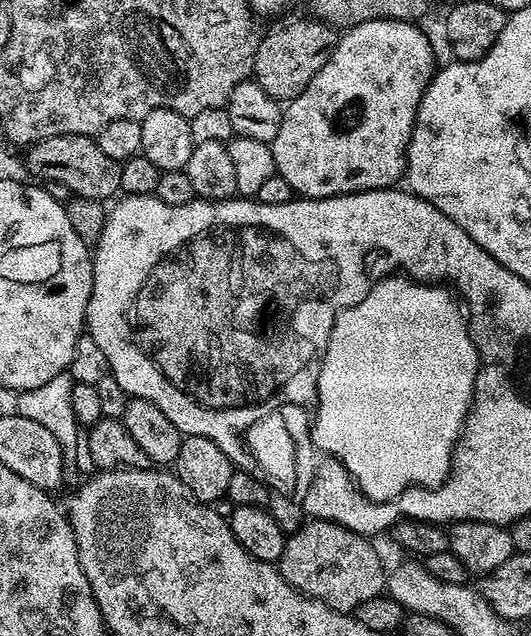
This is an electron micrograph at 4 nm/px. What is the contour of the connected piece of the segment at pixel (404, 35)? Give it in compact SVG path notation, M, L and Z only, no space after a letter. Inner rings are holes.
M372 20L371 22L363 22L354 28L344 29L338 35L335 50L331 54L331 58L327 58L323 70L319 70L319 74L315 74L315 78L311 78L311 82L307 82L307 90L303 90L303 94L299 94L284 105L279 134L275 134L271 147L277 175L287 178L287 182L298 197L322 200L328 196L346 196L349 192L374 192L376 188L394 187L398 183L396 180L400 181L404 177L405 155L409 153L409 143L413 127L417 121L419 102L423 98L425 88L435 71L433 48L429 45L424 30L417 27L421 26L407 20Z

